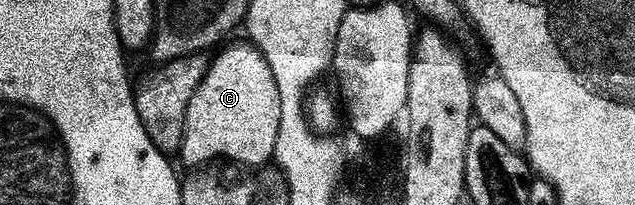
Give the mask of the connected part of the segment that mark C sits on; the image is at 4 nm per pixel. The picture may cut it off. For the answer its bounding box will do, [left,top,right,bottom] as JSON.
[179,42,281,169]

